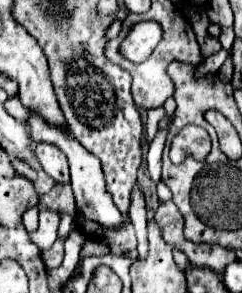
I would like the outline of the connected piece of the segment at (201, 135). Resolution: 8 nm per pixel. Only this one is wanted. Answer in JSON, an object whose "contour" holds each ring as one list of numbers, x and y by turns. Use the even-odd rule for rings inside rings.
{"contour":[[185,126,171,142,171,162,181,164,189,156,203,162,211,150,209,134,199,126]]}

